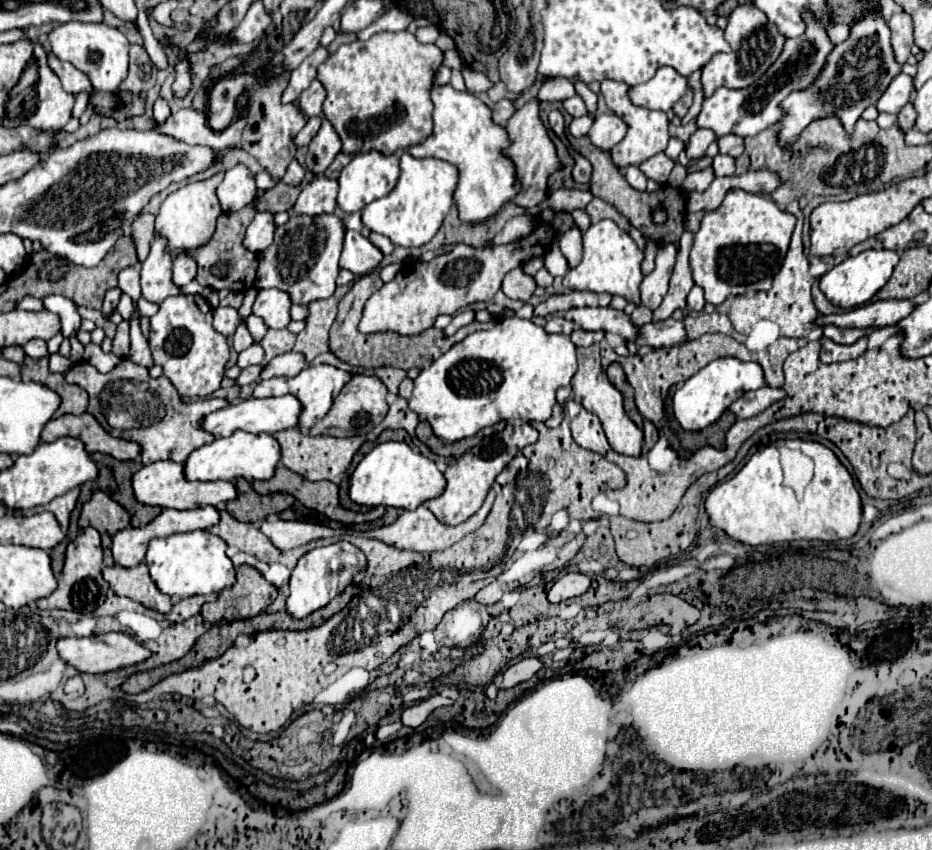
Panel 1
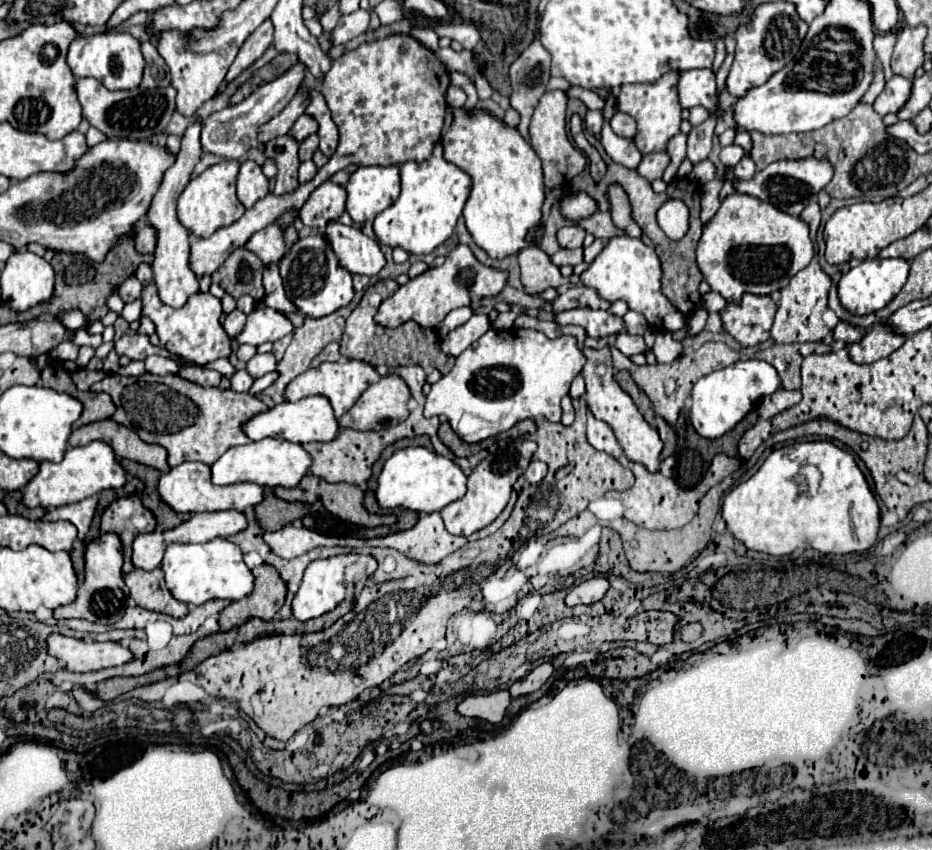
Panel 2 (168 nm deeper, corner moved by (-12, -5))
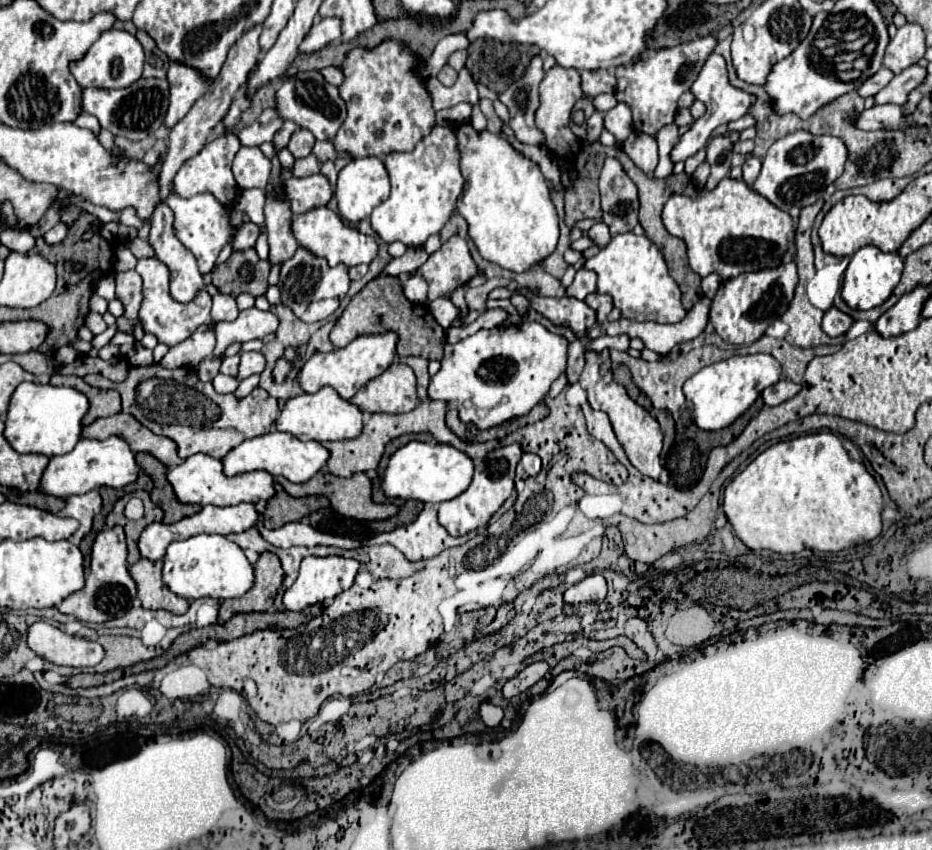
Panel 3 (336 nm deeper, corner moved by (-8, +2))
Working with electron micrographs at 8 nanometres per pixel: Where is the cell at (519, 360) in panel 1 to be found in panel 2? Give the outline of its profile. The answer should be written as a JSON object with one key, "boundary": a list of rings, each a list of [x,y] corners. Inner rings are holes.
{"boundary":[[[491,328],[455,358],[455,366],[449,374],[441,376],[441,380],[431,386],[431,392],[427,394],[425,402],[425,416],[445,416],[453,432],[459,434],[459,438],[469,444],[505,432],[517,422],[527,418],[545,416],[549,422],[559,422],[561,398],[569,394],[569,386],[575,380],[575,376],[581,374],[583,366],[585,356],[579,350],[577,340],[573,336],[547,338],[543,332],[531,328],[509,328],[509,330]],[[465,418],[471,418],[471,424],[465,424],[463,422]]]}

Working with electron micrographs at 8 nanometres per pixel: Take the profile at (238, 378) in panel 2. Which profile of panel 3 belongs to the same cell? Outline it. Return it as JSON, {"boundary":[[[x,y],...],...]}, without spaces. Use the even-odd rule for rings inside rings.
{"boundary":[[[239,355],[223,357],[223,361],[221,361],[221,373],[235,377],[237,375],[237,365],[239,365]]]}

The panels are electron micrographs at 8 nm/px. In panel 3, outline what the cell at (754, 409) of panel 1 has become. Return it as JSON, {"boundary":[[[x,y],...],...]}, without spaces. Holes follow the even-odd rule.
{"boundary":[[[781,379],[779,383],[775,383],[763,391],[763,401],[765,401],[765,405],[779,405],[779,403],[791,399],[793,395],[797,395],[799,391],[801,391],[801,385]]]}

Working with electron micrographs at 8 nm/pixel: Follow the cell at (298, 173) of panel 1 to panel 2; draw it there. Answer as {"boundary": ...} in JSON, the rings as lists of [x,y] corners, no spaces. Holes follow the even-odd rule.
{"boundary":[[[307,160],[299,166],[299,184],[305,184],[309,180],[313,180],[313,176],[317,174],[317,166],[313,164],[313,160]]]}

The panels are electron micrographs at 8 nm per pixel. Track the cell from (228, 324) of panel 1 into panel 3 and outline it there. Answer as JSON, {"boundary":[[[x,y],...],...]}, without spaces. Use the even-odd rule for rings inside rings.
{"boundary":[[[223,293],[213,295],[213,307],[211,307],[213,321],[217,321],[217,323],[219,321],[233,321],[237,315],[239,315],[239,309],[237,309],[235,297],[223,295]]]}

